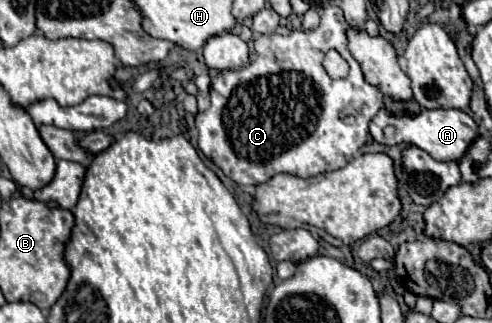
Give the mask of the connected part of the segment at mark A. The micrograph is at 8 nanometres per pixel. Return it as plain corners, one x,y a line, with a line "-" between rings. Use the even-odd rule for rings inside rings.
380,109
378,115
370,121
370,133
372,133
374,141
378,141
378,143
416,145
438,161
458,161
464,155
464,151
468,149
468,145
472,143
472,139
476,137
476,123
472,121
472,117
468,113
464,113
460,109
424,109
416,115
408,113
408,111
400,113
400,115
388,115
386,109
-
388,125
392,125
396,129
394,139
390,139
390,141
384,137
384,127
388,127

